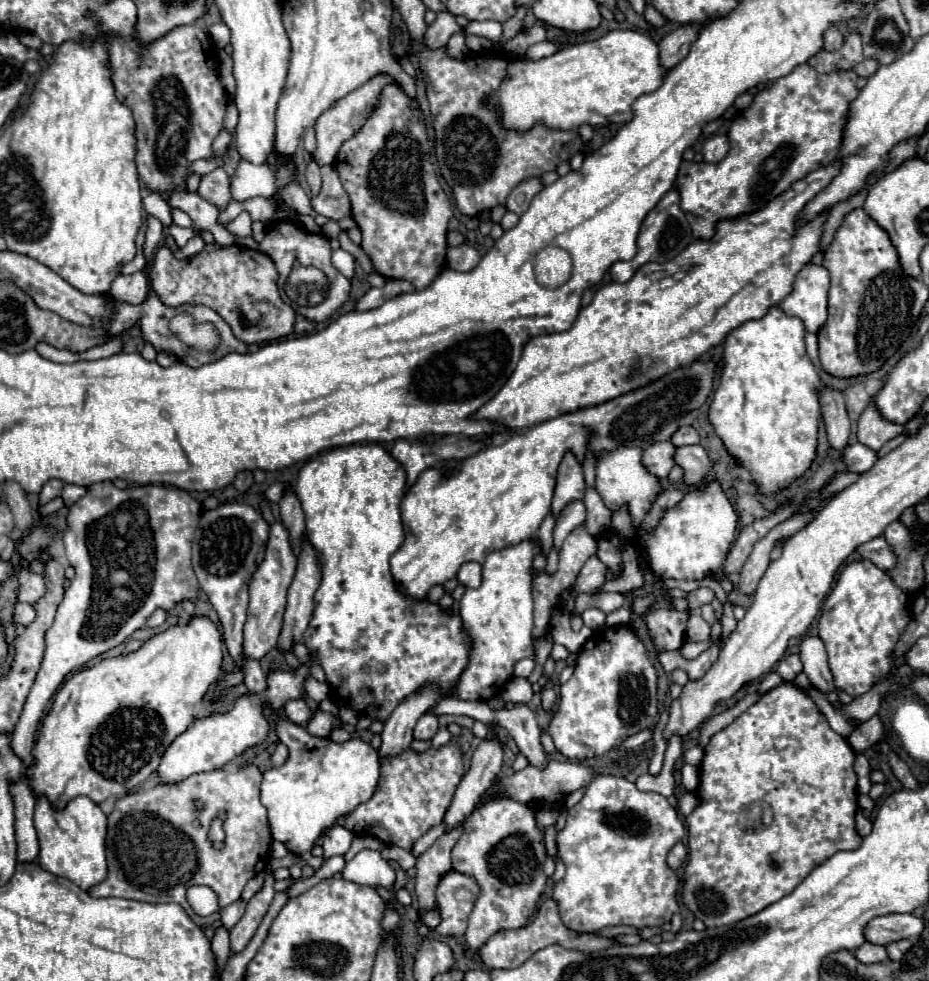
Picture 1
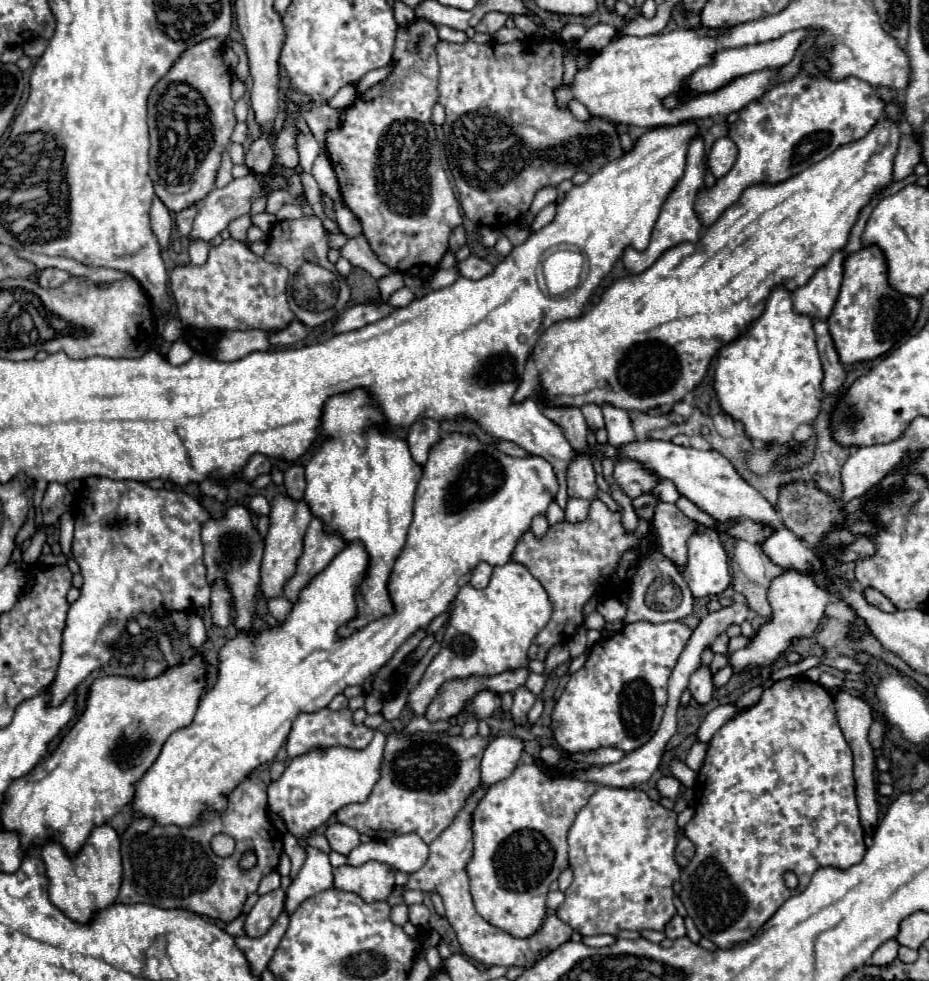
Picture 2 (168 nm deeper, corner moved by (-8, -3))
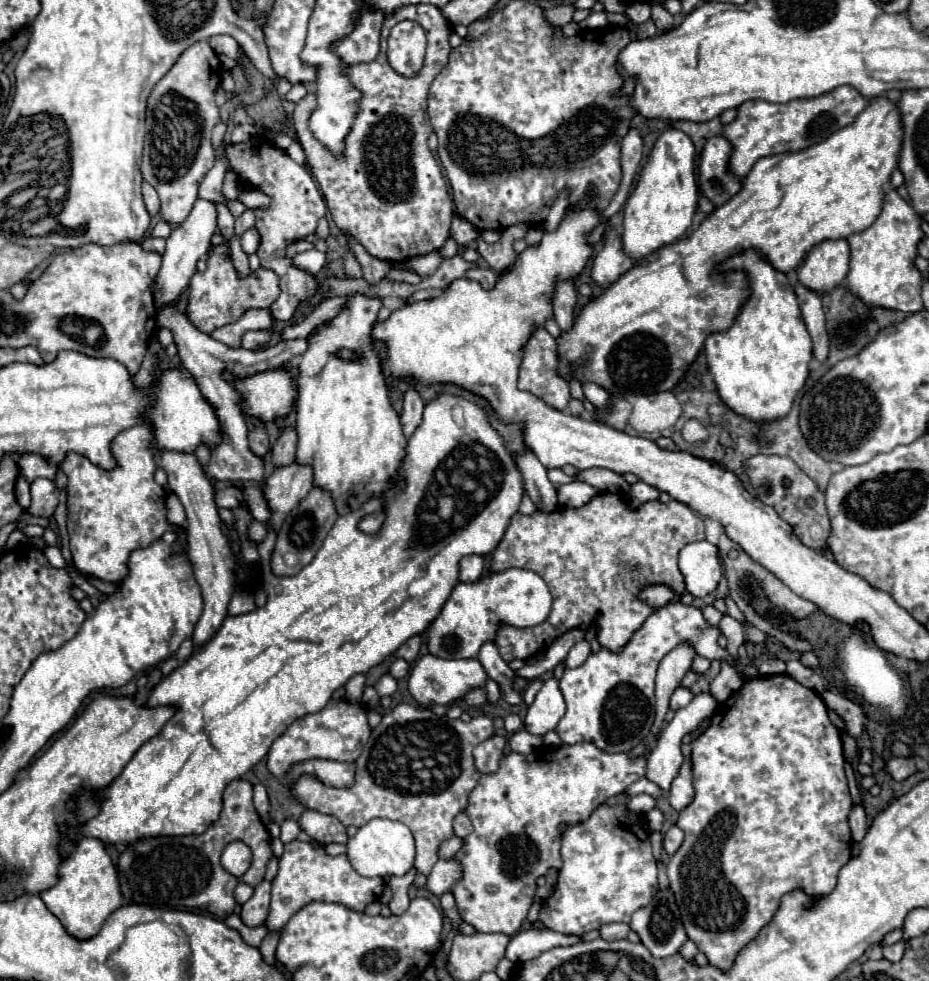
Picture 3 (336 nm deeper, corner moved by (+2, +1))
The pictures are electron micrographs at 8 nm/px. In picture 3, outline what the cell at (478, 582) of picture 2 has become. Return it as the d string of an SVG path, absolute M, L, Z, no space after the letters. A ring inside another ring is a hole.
M465 556L459 562L459 580L461 582L477 582L483 576L483 558L481 556Z

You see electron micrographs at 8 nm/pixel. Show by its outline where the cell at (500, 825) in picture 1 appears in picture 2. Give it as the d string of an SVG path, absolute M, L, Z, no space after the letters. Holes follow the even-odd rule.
M521 764L505 780L493 784L485 798L479 802L473 812L473 842L475 854L467 864L471 896L477 914L489 924L509 932L515 938L533 936L545 918L547 912L547 892L561 870L569 866L567 862L567 832L577 816L577 812L587 804L591 794L597 790L597 784L581 782L575 778L563 778L549 774L537 764Z

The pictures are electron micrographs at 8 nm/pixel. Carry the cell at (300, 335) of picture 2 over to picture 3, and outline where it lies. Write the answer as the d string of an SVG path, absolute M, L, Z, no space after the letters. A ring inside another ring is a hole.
M265 330L265 332L245 332L245 334L241 336L241 346L243 346L245 350L255 350L255 348L259 348L261 344L269 342L269 338L271 338L271 330Z

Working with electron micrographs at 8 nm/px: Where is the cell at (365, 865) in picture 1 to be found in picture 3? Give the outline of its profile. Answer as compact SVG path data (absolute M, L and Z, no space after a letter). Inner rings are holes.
M293 840L285 844L285 852L279 858L279 872L273 878L271 906L269 906L269 916L265 920L265 926L269 932L281 934L289 918L295 912L299 912L305 904L311 904L311 902L335 902L349 910L363 912L367 904L381 898L383 890L385 890L385 884L381 878L359 876L345 854L329 856L325 852L325 846L313 846L311 842Z

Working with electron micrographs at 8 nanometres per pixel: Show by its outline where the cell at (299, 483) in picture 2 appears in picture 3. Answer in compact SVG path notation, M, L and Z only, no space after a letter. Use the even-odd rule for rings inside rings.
M285 428L271 450L273 464L275 466L277 464L289 464L289 460L295 460L295 450L297 450L297 430Z

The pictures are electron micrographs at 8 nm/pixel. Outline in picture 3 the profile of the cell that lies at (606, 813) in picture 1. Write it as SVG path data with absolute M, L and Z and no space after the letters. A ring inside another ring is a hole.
M599 806L589 820L571 826L563 836L561 846L563 866L559 870L559 880L555 892L543 902L547 916L539 916L539 922L561 934L581 936L589 930L597 930L609 922L629 922L637 908L643 908L657 892L657 862L651 854L649 832L643 828L641 820L631 818L625 806Z

